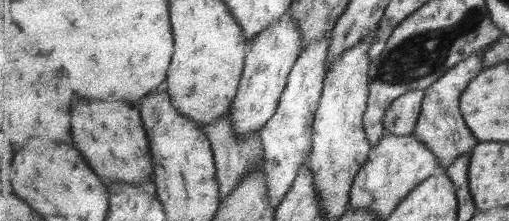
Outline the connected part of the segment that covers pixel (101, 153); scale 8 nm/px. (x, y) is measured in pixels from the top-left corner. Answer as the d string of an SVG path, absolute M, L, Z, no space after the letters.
M81 100L81 104L71 112L73 122L73 138L81 154L87 158L91 168L106 182L128 182L129 184L144 184L148 178L154 177L154 156L150 149L150 140L141 120L142 114L135 110L135 106L127 102L87 102Z

